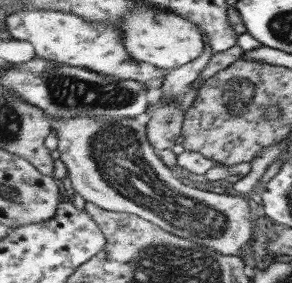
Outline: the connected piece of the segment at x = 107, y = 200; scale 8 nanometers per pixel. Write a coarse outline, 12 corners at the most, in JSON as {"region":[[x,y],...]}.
{"region":[[149,111],[51,120],[75,193],[236,256],[241,196],[186,186]]}

